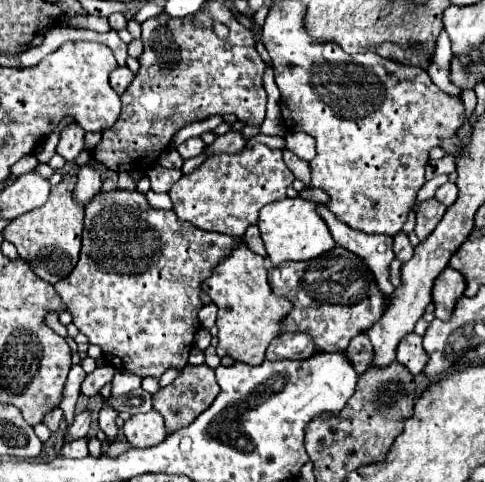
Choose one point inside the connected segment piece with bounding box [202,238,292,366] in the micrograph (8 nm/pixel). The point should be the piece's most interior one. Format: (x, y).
(249, 314)

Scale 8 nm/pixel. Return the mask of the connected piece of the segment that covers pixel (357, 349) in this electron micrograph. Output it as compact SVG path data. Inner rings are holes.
M358 334L350 342L350 346L346 350L348 350L348 354L352 354L352 364L356 366L356 372L358 374L362 374L364 370L370 368L372 360L374 360L374 348L368 342L368 336L366 334Z

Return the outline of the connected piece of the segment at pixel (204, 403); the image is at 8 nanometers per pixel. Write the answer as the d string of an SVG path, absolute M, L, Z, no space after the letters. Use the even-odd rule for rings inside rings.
M186 364L184 370L180 372L180 376L172 384L160 388L152 400L154 400L154 410L160 412L164 422L166 422L166 430L172 432L172 430L184 428L190 422L194 422L196 416L200 416L212 404L212 398L216 398L218 392L220 392L220 386L218 386L214 370L210 366Z

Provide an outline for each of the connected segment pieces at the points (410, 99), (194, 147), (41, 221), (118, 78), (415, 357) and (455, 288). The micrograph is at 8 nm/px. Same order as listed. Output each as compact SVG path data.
M282 2L280 8L272 8L268 12L268 18L262 26L262 44L266 46L270 58L272 58L272 66L274 66L274 76L276 76L276 84L280 90L280 112L282 112L282 120L286 130L290 132L306 132L310 136L314 136L316 140L316 156L310 162L312 168L312 188L322 188L330 194L330 202L328 208L342 220L346 222L350 228L362 230L362 232L374 232L374 234L388 234L394 236L402 230L408 212L414 208L416 202L416 194L418 190L424 186L426 182L426 164L428 164L428 152L434 146L440 146L442 140L448 140L456 134L456 130L464 124L464 104L460 96L450 96L446 92L442 92L426 74L426 70L422 70L420 66L406 66L394 60L386 60L374 52L362 52L362 54L346 54L344 50L340 50L340 46L336 46L334 42L316 42L314 38L308 38L306 30L304 30L304 4L300 2Z
M190 138L190 140L186 140L184 144L180 144L178 146L178 152L180 152L180 156L186 160L186 158L194 158L194 156L198 156L202 150L204 150L204 142L202 142L202 138Z
M64 174L58 186L52 186L50 198L44 206L14 218L4 230L4 240L12 242L22 260L32 264L32 270L46 282L56 284L60 278L66 278L78 262L80 242L82 242L82 228L84 228L84 208L76 208L72 200L72 190L76 184L74 174Z
M128 66L116 68L116 70L110 74L110 86L116 90L116 94L122 94L132 80L134 80L134 74L130 72Z
M414 332L406 334L400 340L400 344L396 348L396 354L398 354L396 360L400 364L404 364L412 374L420 374L422 368L426 366L426 360L428 360L428 354L422 348L422 336L418 336Z
M446 268L434 280L432 288L432 302L434 302L434 316L440 320L448 320L452 316L456 300L464 294L464 278L460 272Z

